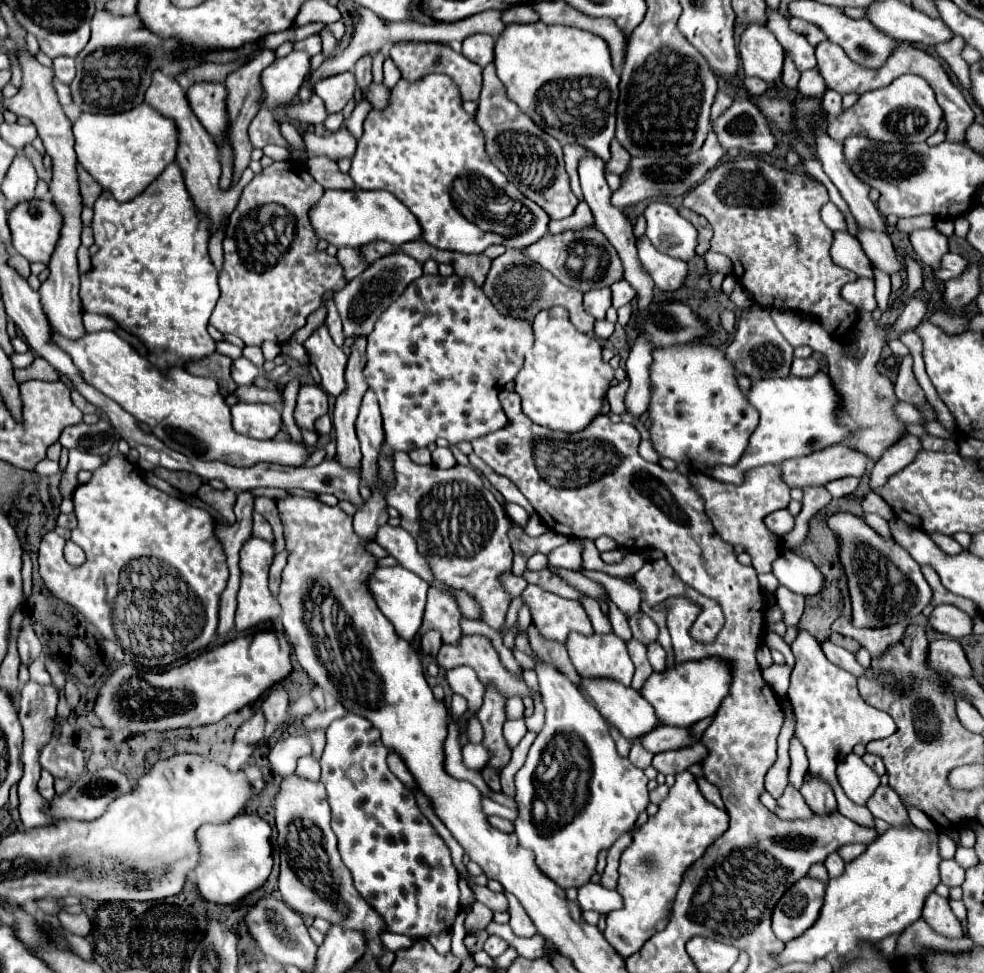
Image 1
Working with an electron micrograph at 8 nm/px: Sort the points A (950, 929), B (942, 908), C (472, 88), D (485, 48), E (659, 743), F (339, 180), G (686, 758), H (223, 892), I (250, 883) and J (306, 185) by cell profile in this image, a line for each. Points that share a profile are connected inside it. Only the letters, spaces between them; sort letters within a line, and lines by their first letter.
A B
C
D
E
F
G
H I
J

